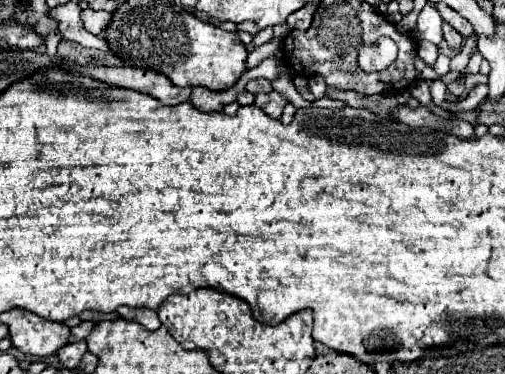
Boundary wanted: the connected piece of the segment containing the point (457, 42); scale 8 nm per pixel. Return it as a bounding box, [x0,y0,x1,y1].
[442,23,464,49]

